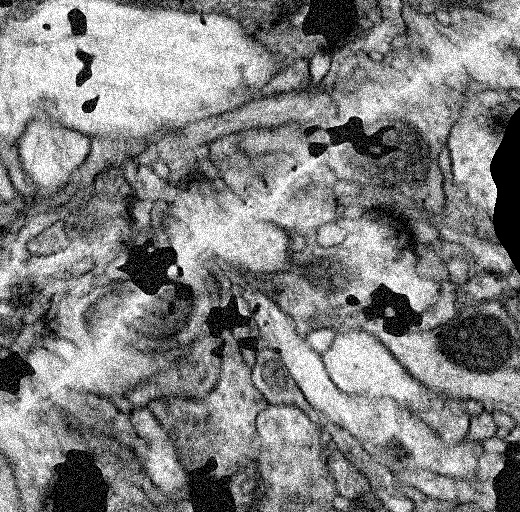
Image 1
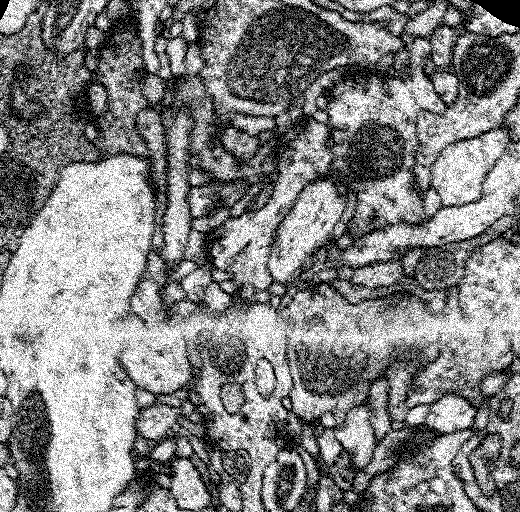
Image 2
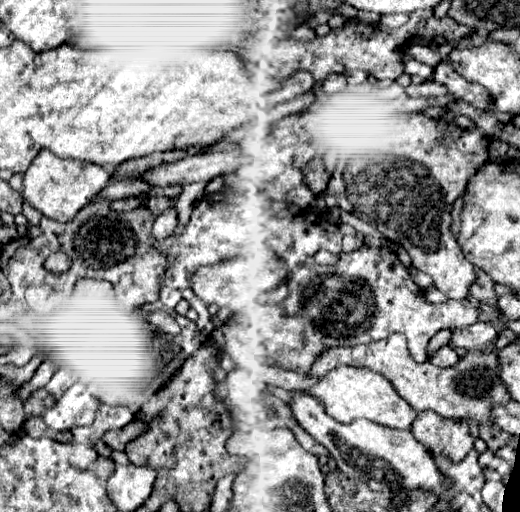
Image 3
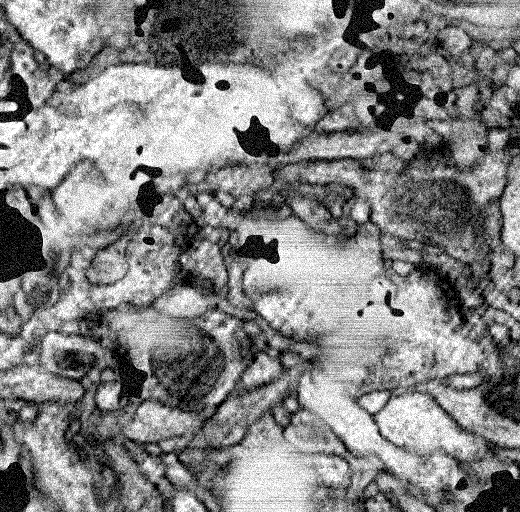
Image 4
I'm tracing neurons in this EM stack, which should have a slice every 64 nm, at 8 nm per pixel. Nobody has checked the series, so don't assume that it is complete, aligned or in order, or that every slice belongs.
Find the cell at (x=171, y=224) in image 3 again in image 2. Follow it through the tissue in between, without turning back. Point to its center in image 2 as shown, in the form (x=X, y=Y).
(x=217, y=299)

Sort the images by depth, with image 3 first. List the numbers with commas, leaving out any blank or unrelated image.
3, 2, 1, 4

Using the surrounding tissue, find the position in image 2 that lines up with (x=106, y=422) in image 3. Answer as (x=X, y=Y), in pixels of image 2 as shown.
(x=375, y=417)

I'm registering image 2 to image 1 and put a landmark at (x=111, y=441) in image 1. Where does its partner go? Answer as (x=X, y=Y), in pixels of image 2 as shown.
(x=415, y=448)

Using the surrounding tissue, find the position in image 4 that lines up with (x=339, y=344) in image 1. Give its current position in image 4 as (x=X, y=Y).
(x=392, y=404)

